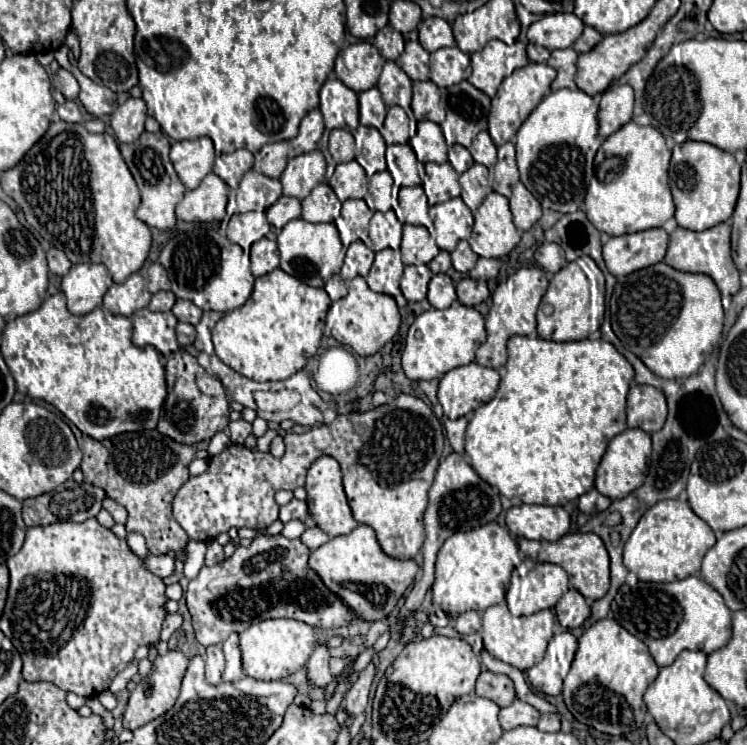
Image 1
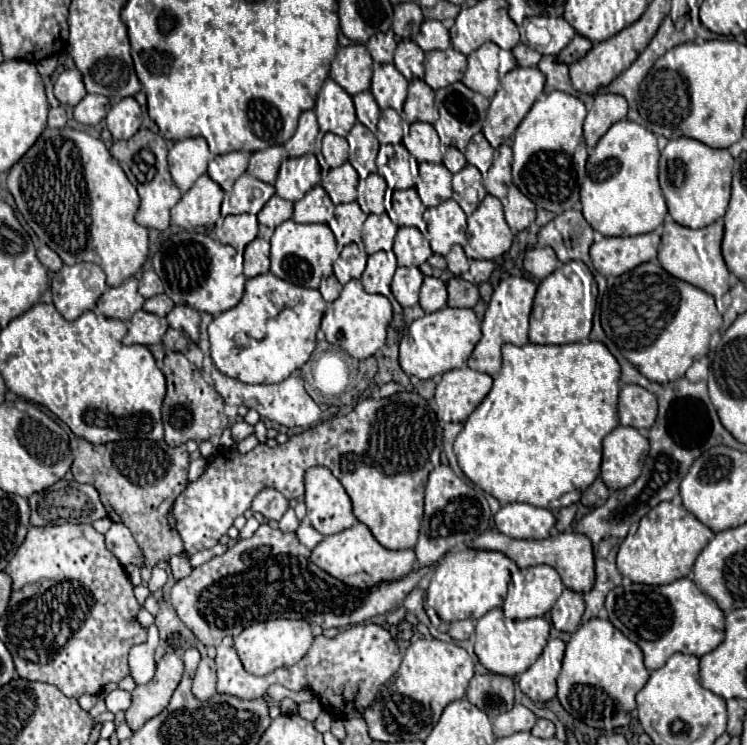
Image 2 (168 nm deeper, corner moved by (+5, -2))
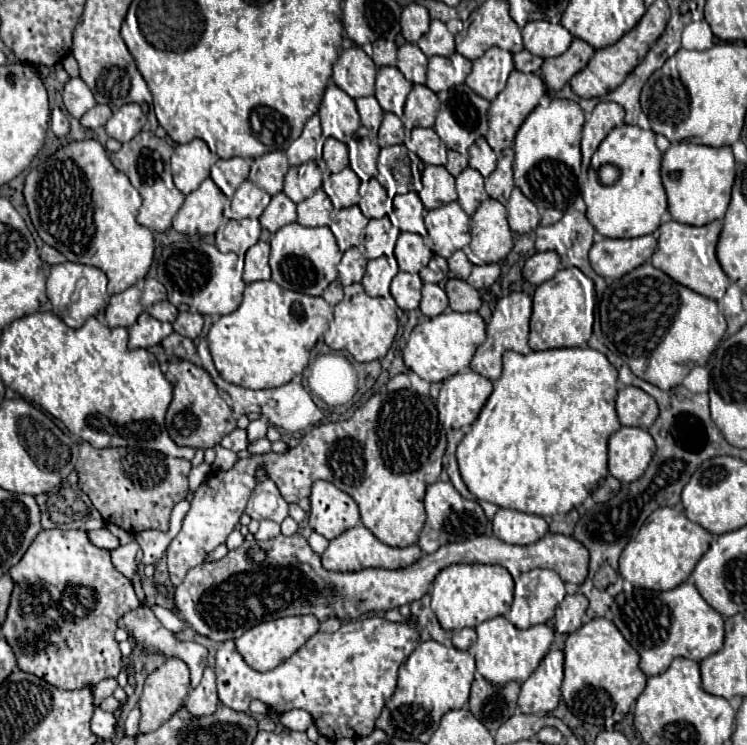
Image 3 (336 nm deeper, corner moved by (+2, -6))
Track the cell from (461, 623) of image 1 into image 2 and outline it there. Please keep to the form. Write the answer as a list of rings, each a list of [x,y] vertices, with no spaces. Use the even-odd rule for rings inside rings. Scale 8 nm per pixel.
[[[472,619],[454,621],[454,623],[450,623],[450,629],[448,629],[448,635],[450,635],[452,639],[456,639],[456,641],[468,639],[472,633],[474,633],[474,621],[472,621]]]

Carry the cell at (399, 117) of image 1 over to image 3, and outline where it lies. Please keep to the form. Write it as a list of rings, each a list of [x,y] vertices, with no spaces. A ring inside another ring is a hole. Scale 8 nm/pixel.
[[[385,113],[379,129],[379,145],[389,147],[404,144],[409,138],[410,131],[404,127],[401,119],[395,113]]]

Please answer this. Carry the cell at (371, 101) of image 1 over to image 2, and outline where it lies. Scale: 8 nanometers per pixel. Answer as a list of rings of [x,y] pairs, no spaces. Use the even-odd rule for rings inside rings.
[[[362,91],[354,95],[354,105],[356,105],[356,117],[362,125],[366,125],[370,131],[376,131],[376,123],[380,117],[380,107],[374,101],[370,91]]]

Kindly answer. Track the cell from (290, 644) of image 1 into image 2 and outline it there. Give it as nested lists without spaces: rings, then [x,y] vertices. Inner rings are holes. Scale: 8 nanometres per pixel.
[[[274,619],[250,625],[244,629],[238,637],[234,637],[234,647],[238,651],[238,657],[248,673],[254,675],[268,675],[280,667],[292,667],[296,665],[310,649],[314,637],[310,631],[310,625],[306,621],[290,621],[290,619]]]

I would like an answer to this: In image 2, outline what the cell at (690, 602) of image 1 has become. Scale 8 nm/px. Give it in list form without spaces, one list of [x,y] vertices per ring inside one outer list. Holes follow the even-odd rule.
[[[624,577],[624,583],[608,593],[606,611],[610,623],[644,651],[644,663],[650,671],[660,669],[674,653],[702,657],[724,641],[722,609],[688,577],[660,587],[632,583]]]

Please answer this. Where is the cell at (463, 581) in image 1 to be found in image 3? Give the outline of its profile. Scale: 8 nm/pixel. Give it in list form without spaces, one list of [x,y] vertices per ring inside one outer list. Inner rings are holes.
[[[449,565],[433,583],[431,609],[447,631],[477,627],[479,623],[505,615],[513,601],[513,577],[501,565]]]

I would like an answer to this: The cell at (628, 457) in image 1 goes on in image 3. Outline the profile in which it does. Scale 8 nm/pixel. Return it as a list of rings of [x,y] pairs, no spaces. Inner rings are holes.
[[[621,427],[609,437],[609,473],[623,483],[643,475],[655,453],[655,441],[647,429]]]

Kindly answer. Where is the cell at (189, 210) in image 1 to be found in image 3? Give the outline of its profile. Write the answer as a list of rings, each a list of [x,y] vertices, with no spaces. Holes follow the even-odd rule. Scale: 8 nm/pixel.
[[[207,177],[199,189],[185,197],[185,203],[173,217],[173,229],[189,235],[215,234],[223,221],[223,205],[227,197]]]

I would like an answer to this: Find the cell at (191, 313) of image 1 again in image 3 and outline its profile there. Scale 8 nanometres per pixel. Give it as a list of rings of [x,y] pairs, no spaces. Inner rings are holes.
[[[179,313],[173,323],[175,333],[189,339],[197,339],[201,333],[201,327],[203,327],[203,315],[199,313]]]

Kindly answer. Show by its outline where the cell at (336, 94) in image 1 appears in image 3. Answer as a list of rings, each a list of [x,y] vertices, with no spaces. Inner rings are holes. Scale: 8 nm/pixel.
[[[329,83],[323,95],[319,117],[323,137],[333,137],[343,143],[349,143],[353,139],[353,133],[361,127],[355,101],[351,97],[345,97],[345,93],[341,93],[341,89],[337,89],[333,83]]]

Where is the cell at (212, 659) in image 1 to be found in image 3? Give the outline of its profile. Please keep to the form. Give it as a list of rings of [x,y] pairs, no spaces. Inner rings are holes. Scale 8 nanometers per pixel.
[[[207,667],[201,683],[189,693],[185,707],[193,717],[203,717],[203,715],[211,715],[217,709],[217,703],[219,697],[215,687],[215,673],[211,667]]]

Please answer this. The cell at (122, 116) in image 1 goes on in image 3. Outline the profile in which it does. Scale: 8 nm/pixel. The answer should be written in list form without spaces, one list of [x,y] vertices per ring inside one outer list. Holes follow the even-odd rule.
[[[127,103],[117,113],[113,113],[113,117],[105,125],[105,131],[109,137],[125,143],[131,141],[143,129],[145,121],[147,117],[143,115],[141,107],[137,103]]]

